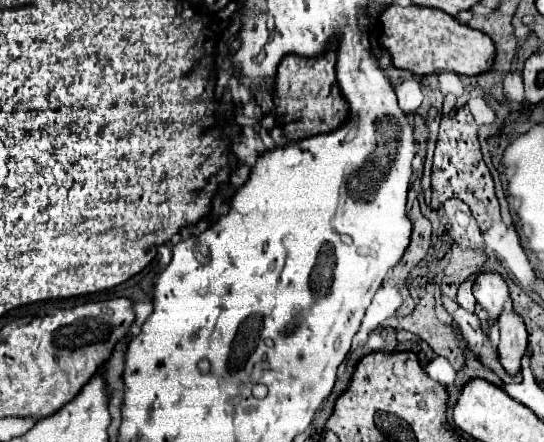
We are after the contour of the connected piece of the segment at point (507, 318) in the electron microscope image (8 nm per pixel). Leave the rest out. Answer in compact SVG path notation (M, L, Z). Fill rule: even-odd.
M505 310L499 318L501 342L499 342L499 362L509 376L521 372L521 360L527 350L527 330L519 314Z

